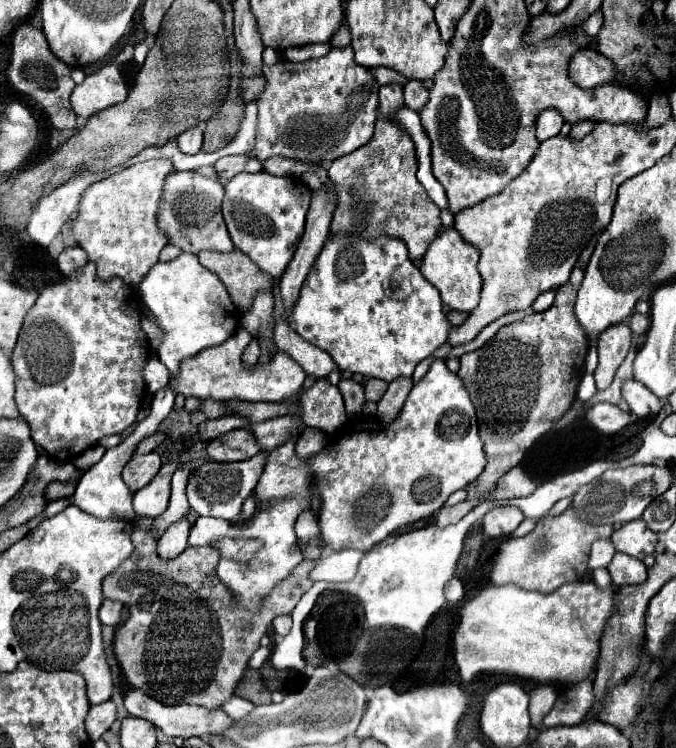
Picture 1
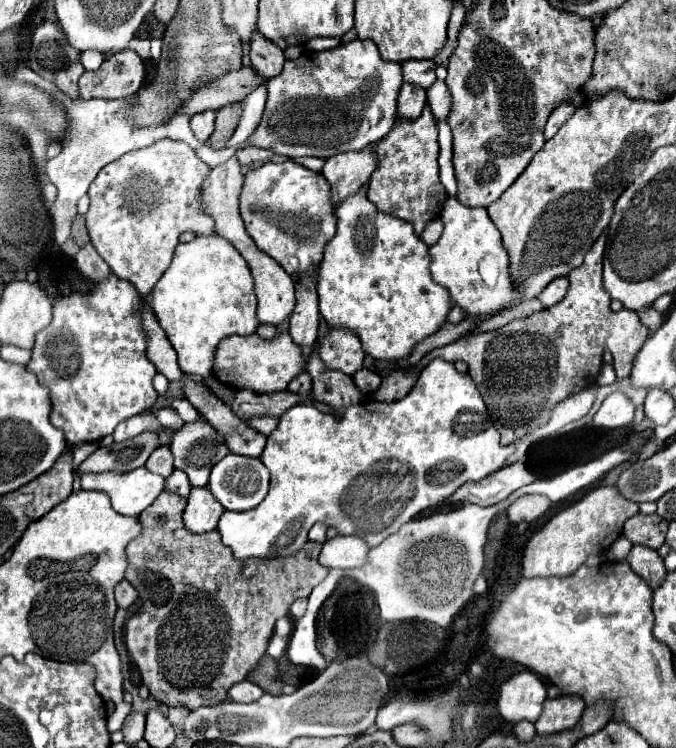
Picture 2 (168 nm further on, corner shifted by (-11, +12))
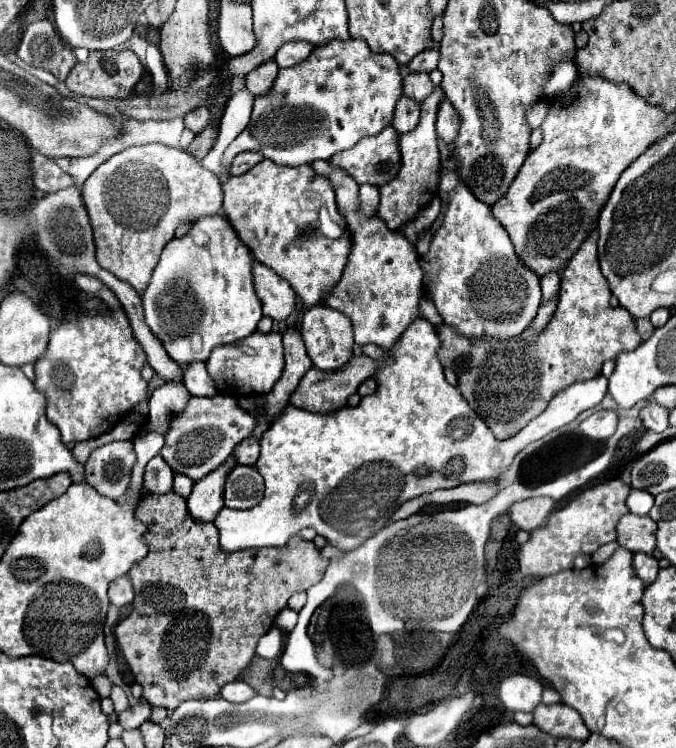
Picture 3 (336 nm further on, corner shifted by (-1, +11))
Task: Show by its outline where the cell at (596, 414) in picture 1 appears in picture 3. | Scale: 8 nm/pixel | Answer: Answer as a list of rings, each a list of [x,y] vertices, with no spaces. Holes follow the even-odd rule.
[[[600,409],[600,411],[592,413],[588,419],[582,421],[578,425],[578,431],[584,437],[604,441],[616,431],[616,425],[618,425],[618,413],[610,411],[610,409]]]

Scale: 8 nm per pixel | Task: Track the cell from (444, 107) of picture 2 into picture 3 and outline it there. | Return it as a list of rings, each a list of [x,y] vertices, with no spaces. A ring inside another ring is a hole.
[[[442,99],[440,109],[438,109],[438,117],[436,117],[436,131],[438,135],[450,145],[458,133],[458,125],[460,125],[460,117],[454,111],[452,103],[448,99]]]

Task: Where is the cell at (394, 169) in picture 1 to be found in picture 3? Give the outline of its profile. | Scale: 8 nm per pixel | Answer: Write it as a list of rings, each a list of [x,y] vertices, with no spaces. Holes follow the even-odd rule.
[[[436,87],[432,91],[430,97],[426,97],[420,103],[420,123],[416,129],[412,129],[410,133],[402,133],[398,137],[398,147],[400,147],[400,155],[402,155],[402,167],[398,171],[398,175],[394,179],[390,179],[386,185],[378,187],[380,191],[380,205],[376,215],[380,219],[386,221],[386,225],[394,231],[398,231],[400,227],[404,227],[408,221],[412,221],[418,211],[422,211],[438,193],[438,181],[440,181],[440,153],[438,153],[438,145],[436,145],[436,129],[434,129],[434,121],[436,121],[436,111],[440,101],[444,99],[442,89]]]

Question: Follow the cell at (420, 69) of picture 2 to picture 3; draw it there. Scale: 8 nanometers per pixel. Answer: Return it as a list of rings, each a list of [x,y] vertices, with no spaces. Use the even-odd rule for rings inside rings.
[[[404,73],[402,83],[404,83],[404,95],[412,97],[418,103],[424,101],[434,89],[428,73]]]

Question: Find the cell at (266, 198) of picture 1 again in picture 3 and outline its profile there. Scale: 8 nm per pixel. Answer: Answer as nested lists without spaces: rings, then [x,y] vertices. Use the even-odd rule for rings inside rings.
[[[262,159],[244,175],[232,175],[222,187],[224,213],[254,259],[282,275],[306,307],[318,305],[322,295],[342,275],[350,253],[350,237],[344,233],[346,223],[336,209],[335,192],[328,177],[314,173],[310,165],[288,167]]]

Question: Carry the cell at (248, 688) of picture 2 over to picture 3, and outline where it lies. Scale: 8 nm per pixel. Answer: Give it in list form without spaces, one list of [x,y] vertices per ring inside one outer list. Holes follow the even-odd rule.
[[[232,681],[232,683],[224,685],[220,691],[220,697],[224,697],[230,703],[244,703],[244,701],[252,699],[254,695],[256,695],[254,689],[244,681]]]

